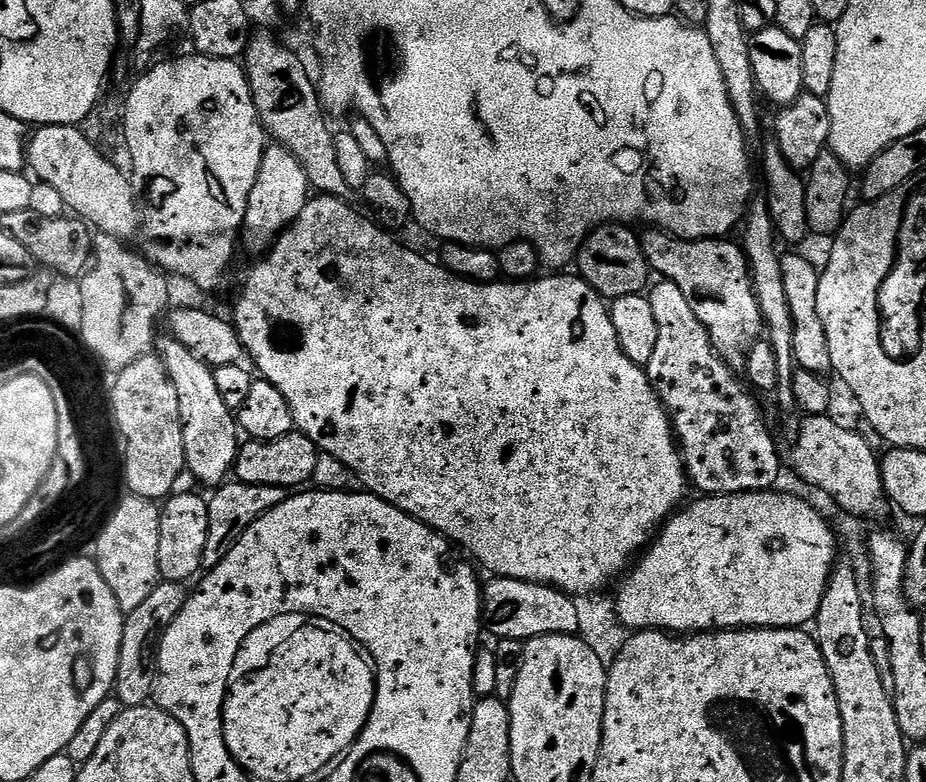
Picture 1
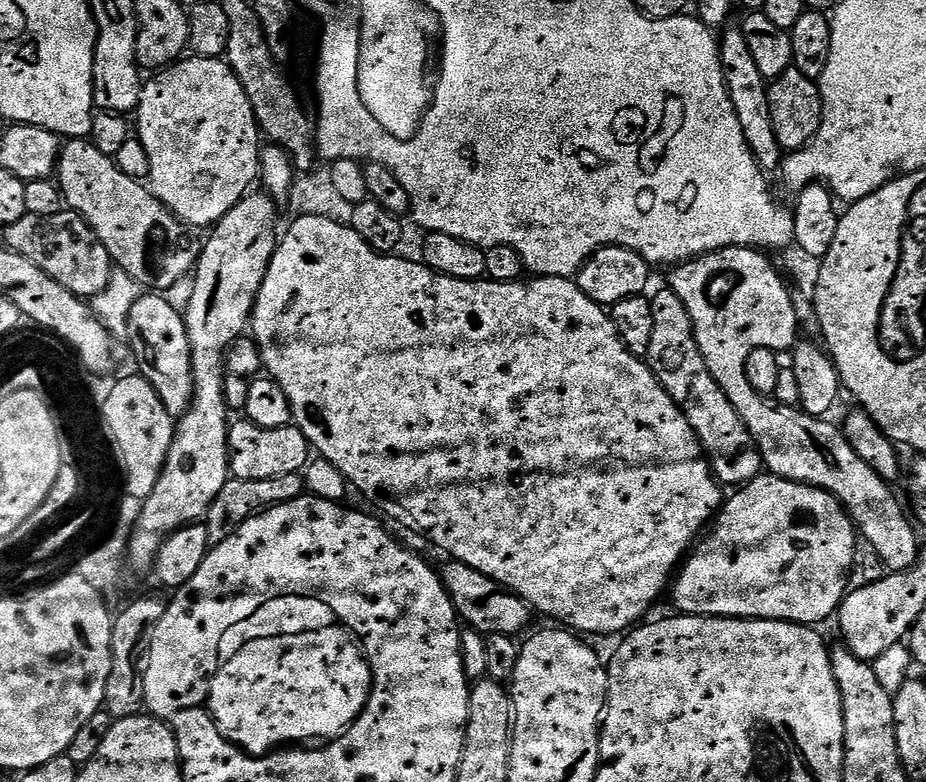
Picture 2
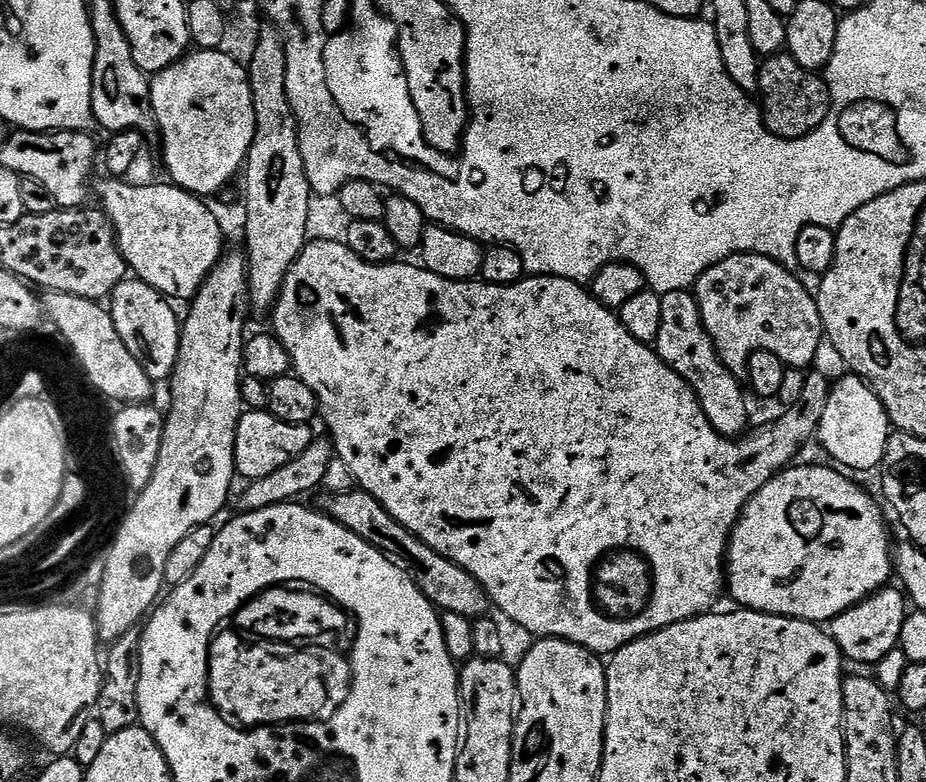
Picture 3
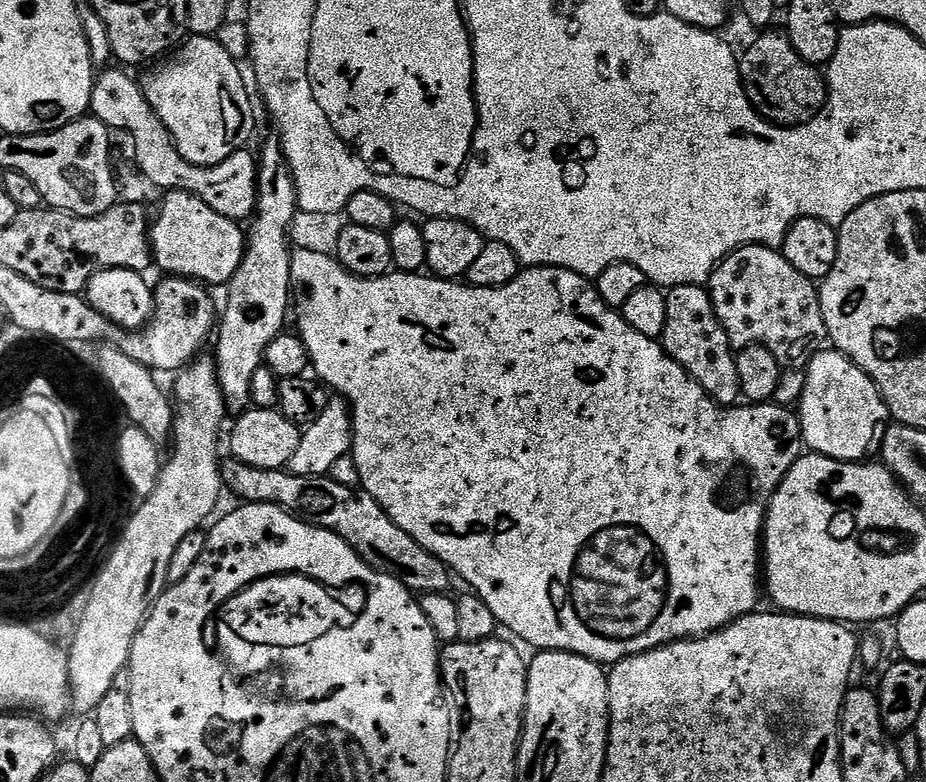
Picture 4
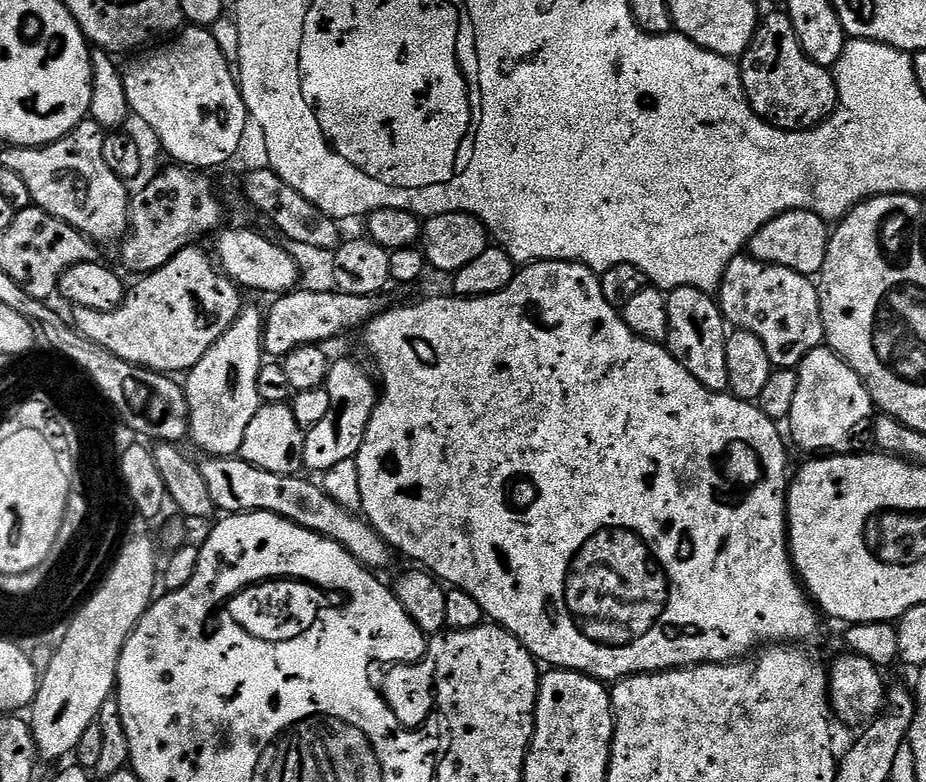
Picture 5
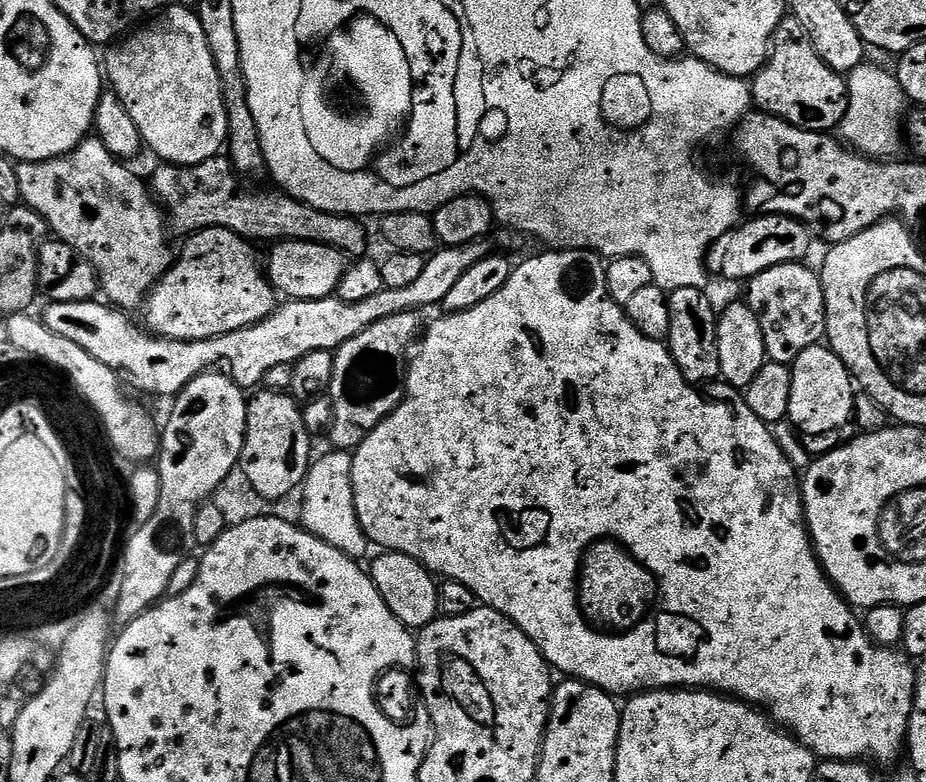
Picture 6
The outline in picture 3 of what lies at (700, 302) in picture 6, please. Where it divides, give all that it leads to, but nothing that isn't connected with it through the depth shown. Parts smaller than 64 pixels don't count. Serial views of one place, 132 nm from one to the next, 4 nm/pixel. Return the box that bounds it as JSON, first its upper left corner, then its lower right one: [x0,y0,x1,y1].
[654,291,750,438]

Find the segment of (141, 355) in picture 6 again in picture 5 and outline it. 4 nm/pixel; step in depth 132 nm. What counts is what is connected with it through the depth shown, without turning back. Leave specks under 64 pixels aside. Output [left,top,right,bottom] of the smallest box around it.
[264,290,385,358]

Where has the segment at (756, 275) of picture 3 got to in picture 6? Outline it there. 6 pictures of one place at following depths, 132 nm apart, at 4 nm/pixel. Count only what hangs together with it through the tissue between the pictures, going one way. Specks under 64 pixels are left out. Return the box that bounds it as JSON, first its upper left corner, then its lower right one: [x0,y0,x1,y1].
[746,262,826,365]

